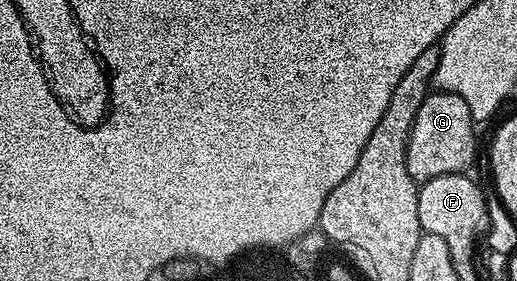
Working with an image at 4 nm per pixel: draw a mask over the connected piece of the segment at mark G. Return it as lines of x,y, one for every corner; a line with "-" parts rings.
431,91
424,98
424,106
420,106
410,128
410,141
406,147
408,174
412,174
415,182
425,182
440,178
440,174
465,173
478,152
474,128
476,122
468,110
468,102
464,102
460,94

